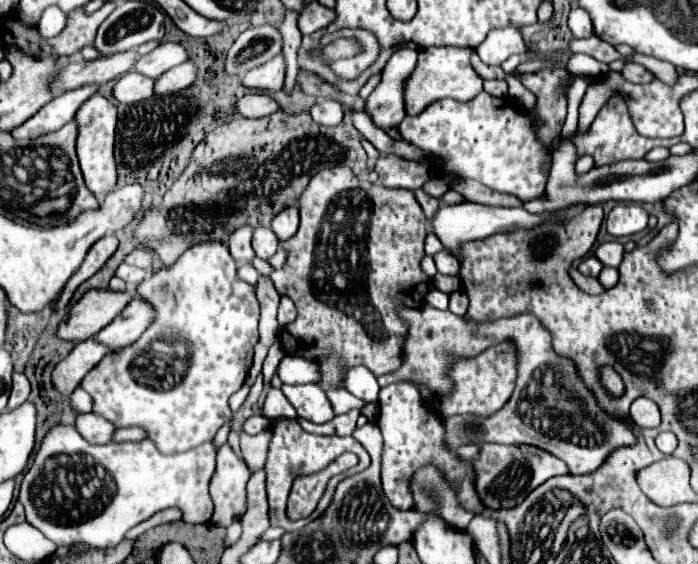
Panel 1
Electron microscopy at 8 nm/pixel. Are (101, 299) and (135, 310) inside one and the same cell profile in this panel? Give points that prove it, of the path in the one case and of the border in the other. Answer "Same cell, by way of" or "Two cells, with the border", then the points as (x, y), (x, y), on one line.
Two cells, with the border (94, 338), (105, 326), (108, 326), (121, 314), (123, 308), (133, 298)

